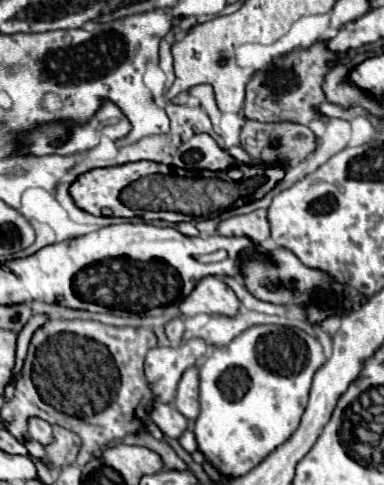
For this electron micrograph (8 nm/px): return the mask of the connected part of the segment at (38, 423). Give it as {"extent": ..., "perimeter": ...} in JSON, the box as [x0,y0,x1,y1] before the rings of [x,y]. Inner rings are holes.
{"extent":[27,416,51,444],"perimeter":[[[35,416],[29,418],[27,420],[27,430],[37,442],[41,442],[41,444],[49,444],[51,442],[51,424],[43,422],[41,418],[35,418]]]}

